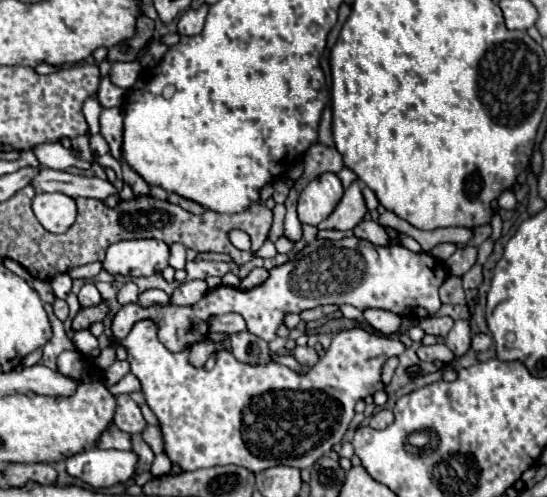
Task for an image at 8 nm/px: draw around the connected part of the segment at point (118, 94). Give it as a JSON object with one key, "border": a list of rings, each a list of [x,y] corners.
{"border":[[[108,76],[100,82],[98,96],[100,96],[100,104],[102,104],[104,108],[119,107],[125,102],[126,95],[126,90],[114,86],[114,84],[108,80]]]}

